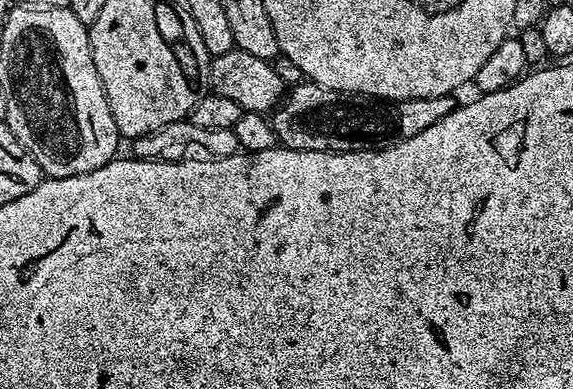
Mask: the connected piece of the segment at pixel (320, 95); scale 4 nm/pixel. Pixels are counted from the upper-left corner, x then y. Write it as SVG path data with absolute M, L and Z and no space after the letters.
M306 79L286 92L271 120L277 140L284 148L354 153L360 149L385 149L397 141L411 139L411 135L419 135L419 131L427 131L427 127L439 123L443 115L451 115L458 104L453 95L407 99L396 104L367 103L366 98L340 93Z

